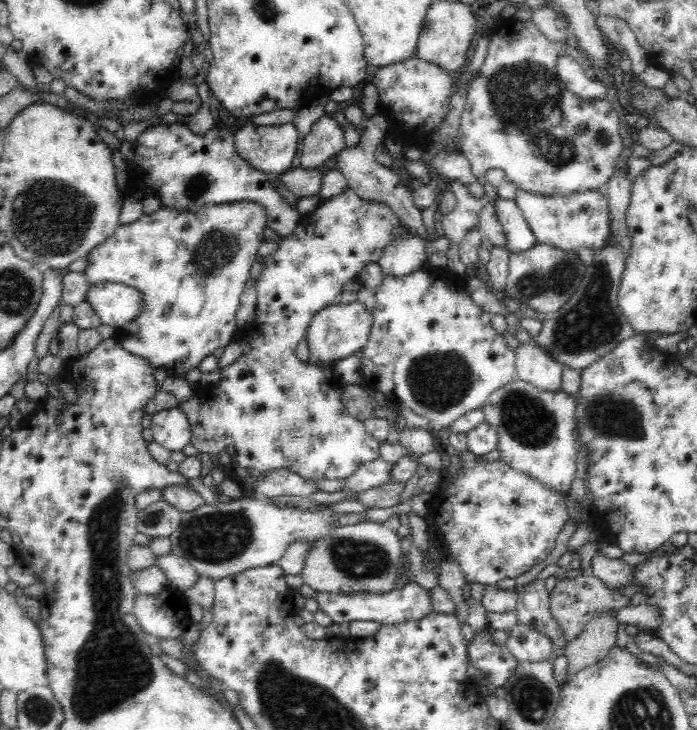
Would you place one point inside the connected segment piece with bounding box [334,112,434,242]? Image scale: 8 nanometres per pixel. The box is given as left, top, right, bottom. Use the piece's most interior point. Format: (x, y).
(366, 177)

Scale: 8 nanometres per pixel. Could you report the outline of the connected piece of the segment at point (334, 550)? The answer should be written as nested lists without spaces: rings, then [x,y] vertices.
[[[362,522],[352,526],[336,528],[332,534],[316,540],[306,558],[304,571],[300,574],[302,580],[311,586],[314,591],[353,595],[358,593],[384,594],[392,592],[402,586],[398,581],[403,577],[412,578],[410,571],[410,552],[404,553],[400,544],[401,539],[387,524],[376,522]]]

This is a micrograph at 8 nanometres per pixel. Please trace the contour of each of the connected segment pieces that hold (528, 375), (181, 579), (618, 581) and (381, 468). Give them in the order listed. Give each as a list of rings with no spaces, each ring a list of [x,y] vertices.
[[[536,343],[519,345],[515,350],[516,378],[540,389],[540,391],[560,391],[563,367],[548,356]]]
[[[168,552],[163,556],[156,556],[155,566],[158,566],[164,573],[169,586],[180,591],[190,588],[194,584],[194,580],[199,576],[185,559],[174,555],[172,552]]]
[[[598,545],[597,552],[592,558],[590,564],[592,575],[600,579],[606,586],[617,590],[628,586],[630,578],[632,578],[633,568],[625,566],[620,560],[610,559],[604,555],[602,548]]]
[[[382,458],[367,462],[345,479],[344,491],[362,493],[389,482],[393,466]]]

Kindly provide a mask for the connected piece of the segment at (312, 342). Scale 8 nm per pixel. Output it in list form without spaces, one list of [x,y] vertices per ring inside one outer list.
[[[338,301],[334,305],[318,310],[308,322],[308,328],[304,334],[309,350],[308,362],[332,365],[335,361],[361,350],[368,340],[372,318],[373,315],[358,301],[350,304],[342,304]]]

